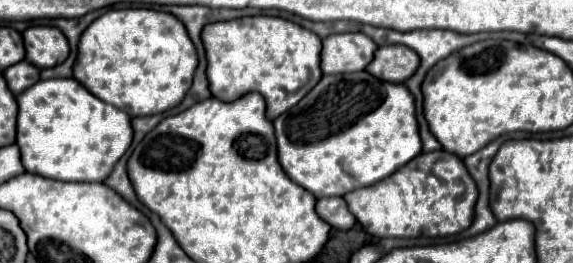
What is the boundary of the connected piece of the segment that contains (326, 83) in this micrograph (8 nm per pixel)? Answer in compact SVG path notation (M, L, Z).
M367 71L323 75L307 97L273 123L283 171L317 199L375 185L421 153L413 95L403 83L379 81Z

